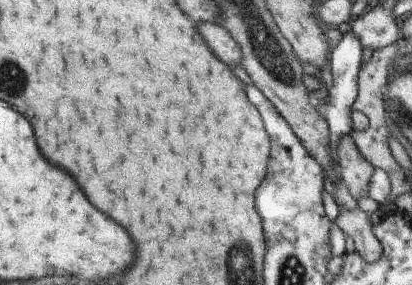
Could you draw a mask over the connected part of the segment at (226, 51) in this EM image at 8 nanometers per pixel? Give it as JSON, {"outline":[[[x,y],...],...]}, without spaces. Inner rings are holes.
{"outline":[[[204,23],[200,25],[204,37],[210,41],[212,49],[218,53],[218,57],[222,57],[222,61],[226,61],[230,67],[238,67],[242,53],[240,53],[240,45],[232,39],[230,31],[225,26],[218,23]]]}

